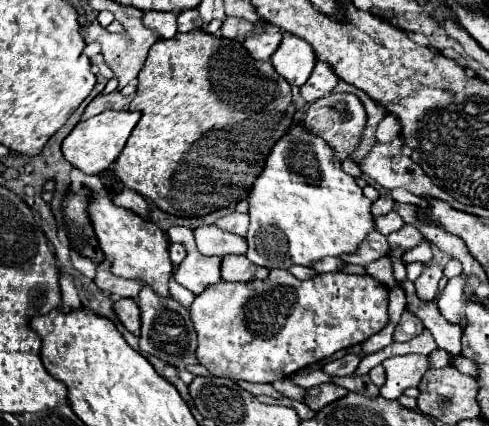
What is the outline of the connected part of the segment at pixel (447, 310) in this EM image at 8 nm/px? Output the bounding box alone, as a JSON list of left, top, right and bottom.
[438,276,468,324]

